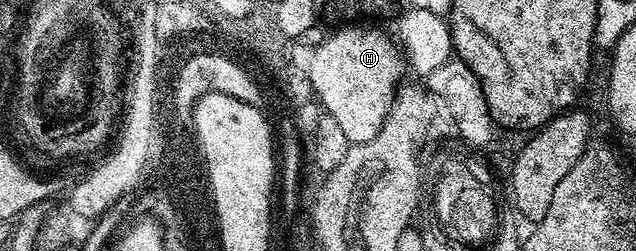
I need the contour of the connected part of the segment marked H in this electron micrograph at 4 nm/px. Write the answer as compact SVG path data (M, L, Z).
M381 28L372 33L341 34L329 45L308 55L307 63L313 82L321 91L325 113L335 116L349 143L372 140L389 114L393 98L403 82L401 77L407 74L406 59L398 43L392 37L389 39Z

